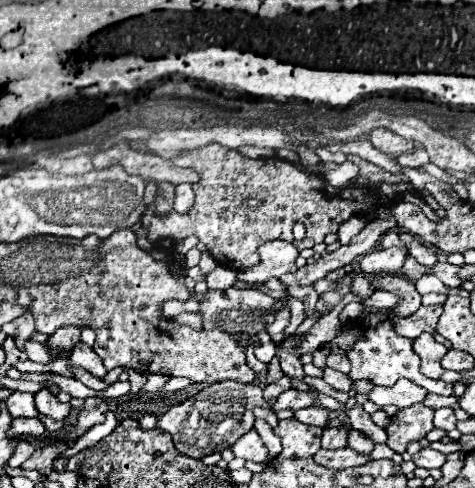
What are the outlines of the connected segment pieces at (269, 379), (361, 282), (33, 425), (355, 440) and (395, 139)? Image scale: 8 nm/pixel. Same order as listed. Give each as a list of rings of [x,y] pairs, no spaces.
[[[272,358],[272,362],[268,364],[268,374],[266,374],[266,384],[272,384],[272,382],[278,382],[280,378],[284,376],[284,372],[280,370],[280,358]]]
[[[354,276],[354,278],[358,278],[358,280],[354,280],[354,284],[352,284],[352,290],[354,290],[354,294],[360,298],[360,300],[366,300],[366,298],[370,298],[372,296],[372,286],[370,286],[370,280],[368,278],[364,278],[364,276]]]
[[[14,418],[8,430],[8,436],[42,436],[46,426],[40,418]]]
[[[350,430],[350,434],[348,434],[348,448],[356,450],[360,454],[370,454],[374,444],[372,444],[372,440],[366,434],[360,434],[358,430]]]
[[[376,128],[370,132],[370,142],[376,150],[392,154],[392,156],[400,156],[406,152],[414,150],[414,142],[408,142],[406,138],[400,138],[398,134],[386,130],[386,128]]]

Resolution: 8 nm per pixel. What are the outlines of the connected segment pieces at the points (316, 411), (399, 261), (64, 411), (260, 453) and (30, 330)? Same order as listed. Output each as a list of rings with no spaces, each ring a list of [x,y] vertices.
[[[310,406],[310,408],[296,410],[294,416],[304,424],[314,424],[314,426],[322,426],[322,428],[326,428],[326,424],[328,424],[328,410],[322,406]]]
[[[390,248],[390,250],[374,250],[366,254],[366,258],[360,260],[360,272],[374,278],[376,274],[394,274],[402,268],[404,258],[406,258],[406,248]]]
[[[48,390],[36,392],[36,408],[42,416],[50,416],[54,420],[64,420],[70,414],[70,404],[62,404]]]
[[[250,430],[250,432],[244,434],[242,438],[238,438],[238,442],[232,446],[232,452],[234,452],[238,458],[244,458],[244,460],[262,462],[262,464],[268,462],[268,450],[266,450],[266,446],[262,444],[262,440],[260,440],[260,436],[258,436],[256,430]]]
[[[24,312],[20,318],[14,320],[16,324],[16,348],[24,352],[24,344],[32,338],[32,334],[36,334],[36,326],[34,326],[34,318],[32,312]]]

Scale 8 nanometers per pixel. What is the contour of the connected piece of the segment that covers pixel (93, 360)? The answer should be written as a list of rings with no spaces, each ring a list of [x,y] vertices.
[[[76,344],[76,346],[72,348],[72,352],[70,352],[70,364],[76,366],[76,368],[84,368],[84,370],[88,370],[90,374],[100,376],[100,378],[104,378],[104,376],[108,374],[108,370],[106,370],[106,366],[102,364],[100,356],[94,352],[94,348],[90,348],[90,346],[86,346],[86,344]]]

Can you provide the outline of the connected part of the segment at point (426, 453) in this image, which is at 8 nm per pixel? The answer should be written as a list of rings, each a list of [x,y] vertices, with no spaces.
[[[424,448],[424,450],[420,450],[418,454],[414,454],[412,460],[414,460],[416,466],[422,466],[422,468],[432,470],[432,468],[442,468],[442,464],[446,462],[446,456],[444,456],[442,452],[438,452],[438,450]]]

